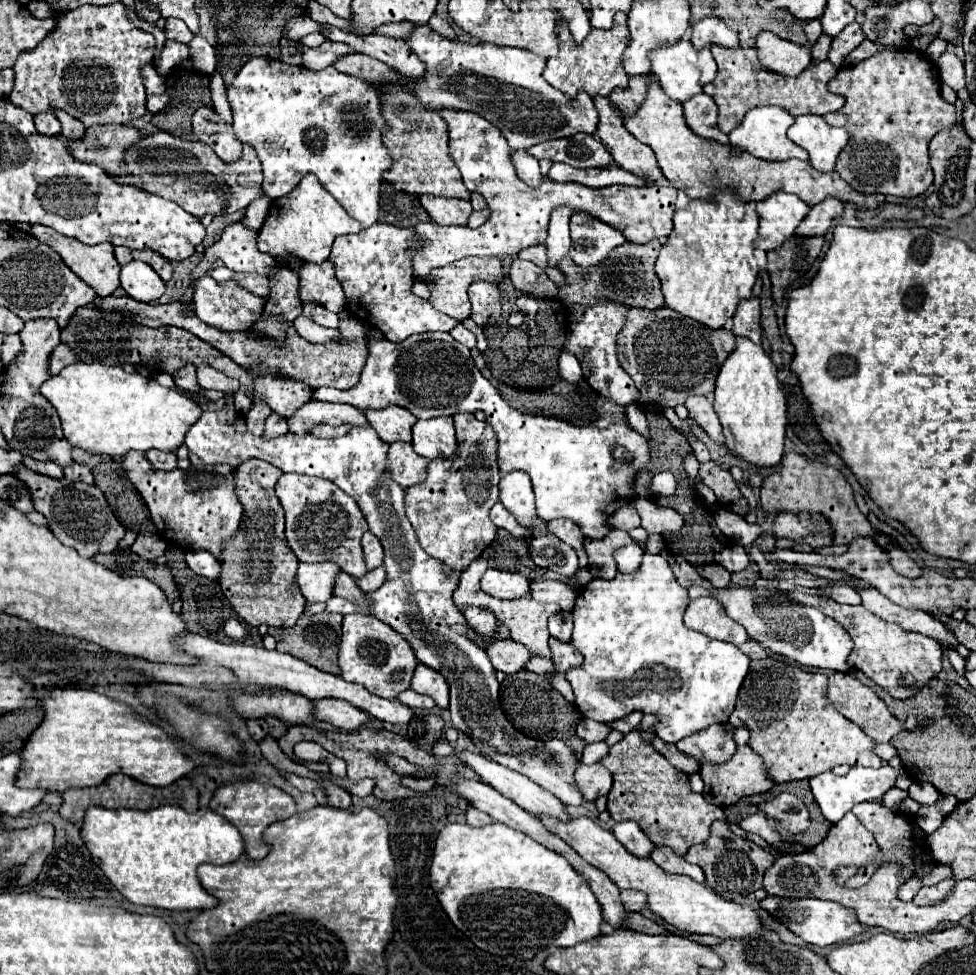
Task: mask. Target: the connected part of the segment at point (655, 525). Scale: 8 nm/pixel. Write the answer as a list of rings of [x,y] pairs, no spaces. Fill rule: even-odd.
[[[635,500],[635,506],[641,516],[641,526],[647,532],[657,532],[657,534],[675,532],[683,524],[681,516],[673,508],[661,508],[649,500]]]

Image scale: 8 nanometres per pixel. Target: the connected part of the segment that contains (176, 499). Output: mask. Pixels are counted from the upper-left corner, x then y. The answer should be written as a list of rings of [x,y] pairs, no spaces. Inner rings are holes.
[[[129,452],[123,470],[143,496],[159,538],[181,550],[205,550],[221,562],[223,544],[237,534],[243,504],[235,494],[235,468],[229,464],[195,464],[187,470],[153,470],[143,452]]]

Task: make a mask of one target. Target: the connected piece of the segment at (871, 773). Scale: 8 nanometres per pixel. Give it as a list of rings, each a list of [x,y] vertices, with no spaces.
[[[883,764],[881,768],[873,770],[873,768],[861,768],[861,766],[855,766],[849,770],[847,776],[835,776],[833,772],[827,772],[827,774],[819,774],[819,776],[813,776],[809,780],[811,784],[811,792],[815,796],[815,802],[819,804],[823,816],[829,820],[829,822],[839,822],[855,804],[861,804],[861,802],[871,802],[871,800],[879,800],[887,790],[891,790],[895,786],[895,780],[903,774],[903,770],[899,768],[891,768],[887,764]]]

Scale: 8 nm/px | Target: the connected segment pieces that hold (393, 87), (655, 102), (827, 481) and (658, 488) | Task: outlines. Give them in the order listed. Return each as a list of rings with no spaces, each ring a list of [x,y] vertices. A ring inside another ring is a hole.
[[[343,54],[337,58],[333,64],[339,72],[367,78],[371,82],[387,82],[385,90],[385,144],[389,148],[389,154],[393,156],[393,168],[385,174],[385,180],[391,182],[397,190],[409,192],[409,194],[435,194],[435,196],[453,196],[453,198],[463,198],[469,200],[469,190],[465,188],[461,174],[457,166],[453,164],[449,156],[449,136],[447,136],[447,124],[437,112],[429,112],[409,96],[399,84],[397,84],[397,74],[383,62],[373,60],[371,56],[365,54]]]
[[[643,74],[647,80],[647,96],[643,104],[637,108],[635,114],[625,114],[623,124],[625,128],[643,144],[651,146],[651,150],[657,156],[657,164],[663,172],[663,176],[675,186],[677,190],[683,190],[689,198],[709,198],[717,188],[733,188],[743,200],[757,202],[765,196],[773,194],[775,190],[785,190],[791,194],[797,194],[807,204],[817,204],[825,200],[827,196],[837,196],[843,202],[855,202],[861,208],[875,208],[881,202],[885,202],[885,196],[881,194],[861,194],[855,188],[851,188],[839,172],[819,172],[809,162],[801,162],[797,158],[789,158],[785,162],[769,162],[761,158],[753,158],[747,152],[737,152],[733,146],[717,144],[715,140],[705,140],[693,130],[689,130],[683,106],[669,96],[665,96],[663,88],[659,86],[659,80],[655,74]]]
[[[785,452],[781,464],[777,466],[777,472],[769,474],[763,480],[761,486],[761,506],[771,512],[771,514],[781,514],[781,512],[807,512],[807,514],[821,514],[829,520],[833,528],[833,544],[849,544],[855,538],[867,536],[875,540],[877,532],[873,532],[873,526],[869,524],[867,516],[861,514],[853,500],[853,490],[847,482],[847,478],[817,462],[807,456],[795,454],[795,452]]]
[[[659,472],[653,478],[653,482],[651,482],[649,488],[651,488],[653,494],[665,494],[665,496],[669,496],[669,494],[675,494],[677,480],[675,480],[675,476],[671,472]]]

